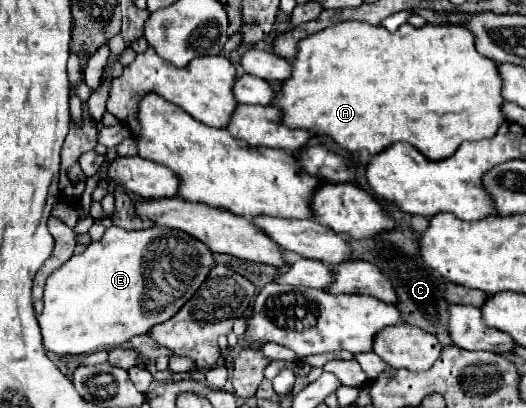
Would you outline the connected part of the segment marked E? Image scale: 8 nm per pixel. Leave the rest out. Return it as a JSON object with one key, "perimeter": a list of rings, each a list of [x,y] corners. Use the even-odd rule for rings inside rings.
{"perimeter":[[[112,225],[100,241],[92,241],[82,255],[72,255],[48,277],[44,289],[44,311],[38,317],[42,343],[48,351],[58,355],[94,353],[102,349],[110,351],[120,347],[130,337],[148,333],[156,323],[164,323],[174,317],[174,313],[180,311],[180,307],[206,281],[212,267],[212,251],[184,231],[156,225],[144,231],[126,231]]]}

